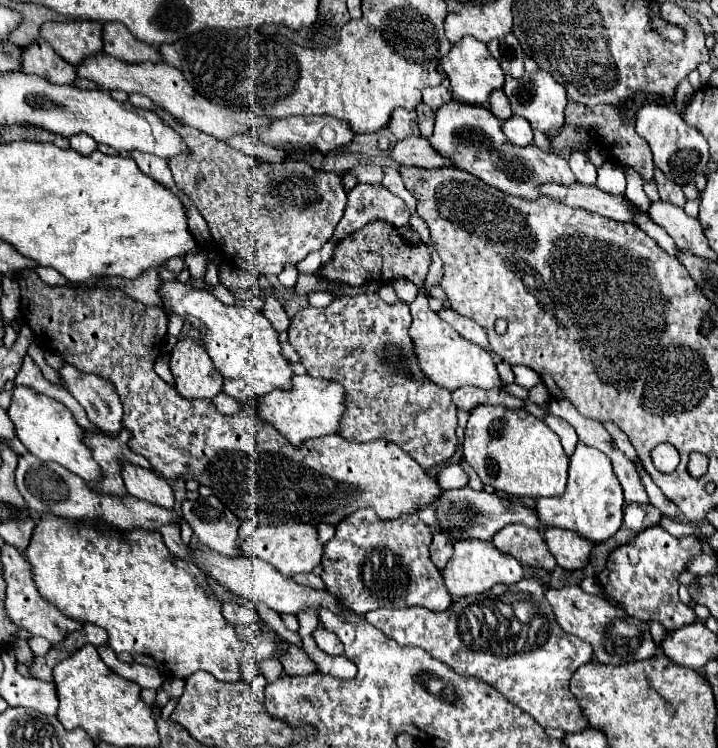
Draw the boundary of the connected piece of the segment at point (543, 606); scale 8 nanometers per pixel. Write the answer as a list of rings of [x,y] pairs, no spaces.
[[[523,578],[521,582],[513,586],[497,584],[483,594],[459,598],[445,612],[431,612],[419,606],[401,608],[401,610],[379,608],[379,610],[367,612],[365,618],[369,624],[379,628],[385,636],[393,638],[395,642],[403,646],[419,646],[425,652],[429,652],[433,658],[451,666],[457,674],[475,676],[491,684],[507,700],[511,700],[511,704],[519,706],[529,716],[533,716],[543,728],[561,728],[565,732],[581,732],[583,728],[589,726],[577,698],[569,690],[569,680],[579,666],[593,660],[593,648],[581,638],[575,638],[561,630],[551,610],[551,604],[545,598],[545,586],[533,578]]]

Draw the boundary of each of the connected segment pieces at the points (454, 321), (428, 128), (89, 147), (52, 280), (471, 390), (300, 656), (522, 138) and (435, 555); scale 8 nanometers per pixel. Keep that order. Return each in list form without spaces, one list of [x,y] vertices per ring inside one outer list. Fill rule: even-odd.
[[[441,308],[441,310],[437,312],[437,316],[439,316],[443,322],[447,322],[449,326],[453,326],[463,338],[467,338],[467,340],[471,340],[471,342],[483,346],[485,350],[489,348],[487,334],[485,334],[485,330],[483,330],[477,322],[471,322],[469,318],[457,314],[457,312],[451,310],[451,308]]]
[[[427,104],[417,106],[417,116],[419,116],[419,130],[423,138],[429,138],[433,134],[433,124],[435,124],[435,112]]]
[[[75,134],[69,138],[69,142],[71,142],[71,148],[77,150],[79,154],[91,154],[97,148],[97,142],[87,134]]]
[[[39,266],[39,268],[35,268],[35,272],[47,282],[47,284],[51,284],[51,286],[68,286],[69,280],[65,278],[65,276],[61,276],[57,270],[53,270],[53,268],[43,268],[43,266]]]
[[[463,386],[453,392],[453,402],[459,410],[473,410],[479,404],[501,404],[501,390]]]
[[[291,644],[291,654],[287,654],[287,658],[283,658],[281,664],[287,674],[313,674],[317,670],[315,662],[311,662],[311,658],[293,644]],[[293,670],[297,670],[297,672],[293,672]]]
[[[519,116],[509,118],[507,122],[503,122],[503,132],[517,146],[527,146],[533,142],[533,130],[525,118],[519,118]]]
[[[435,534],[429,550],[431,550],[431,560],[435,562],[435,566],[443,570],[447,560],[451,558],[451,540],[445,534]]]

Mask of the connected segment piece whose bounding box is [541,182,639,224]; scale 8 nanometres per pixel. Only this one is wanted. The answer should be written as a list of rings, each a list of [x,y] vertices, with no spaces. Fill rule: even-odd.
[[[573,182],[569,186],[551,184],[551,186],[545,186],[541,194],[549,198],[561,198],[561,202],[567,202],[567,206],[579,206],[599,216],[605,216],[617,222],[629,222],[629,224],[633,224],[635,214],[639,210],[633,202],[627,200],[627,196],[609,194],[601,190],[597,184],[589,184],[589,186],[579,182]]]

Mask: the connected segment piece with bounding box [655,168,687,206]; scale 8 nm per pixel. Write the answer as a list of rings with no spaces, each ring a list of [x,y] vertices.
[[[655,168],[655,182],[657,182],[657,190],[661,194],[661,200],[671,202],[675,206],[685,206],[685,194],[681,190],[679,184],[675,184],[673,180],[669,180],[659,168]]]

